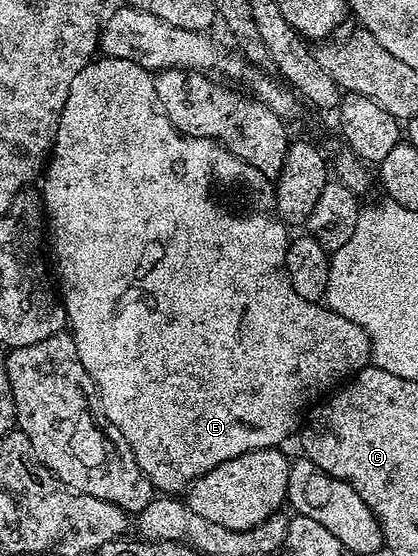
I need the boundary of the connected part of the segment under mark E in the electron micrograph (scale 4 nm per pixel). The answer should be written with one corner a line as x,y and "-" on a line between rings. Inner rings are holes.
97,57
89,62
86,67
79,69
79,73
75,73
75,81
71,81
71,93
67,93
67,105
63,105
63,113
59,117
59,129
53,142
52,152
47,159
47,166
43,171
43,178
40,180
40,183
42,183
39,183
39,190
41,192
41,201
45,205
47,243
51,248
51,259
55,264
56,278
59,280
59,295
65,305
67,327
75,341
75,349
79,353
79,361
83,365
83,369
87,369
91,381
95,381
97,396
100,397
101,404
103,405
103,413
107,413
111,425
115,425
123,433
123,437
127,437
127,445
131,445
131,453
135,453
135,461
139,465
139,469
151,480
154,488
161,493
181,493
192,485
199,476
207,474
211,469
215,469
215,465
219,465
223,461
231,461
235,457
255,449
280,448
282,446
281,442
293,430
296,432
302,426
301,414
304,413
305,406
312,399
318,398
317,400
320,400
326,393
332,392
342,381
348,380
354,373
362,371
370,362
371,356
367,333
363,333
363,329
359,325
355,325
355,321
347,321
347,317
339,317
339,313
335,313
327,305
307,301
303,297
299,297
299,293
295,293
295,289
291,289
291,281
287,277
287,269
285,268
287,249
291,242
290,228
286,224
272,214
269,214
270,216
264,215
261,211
253,211
250,215
232,215
227,208
220,207
213,200
213,183
230,183
233,187
246,187
249,191
265,191
268,187
270,190
270,180
266,179
265,174
259,169
249,166
248,163
244,163
244,161
233,155
232,152
226,151
216,139
182,135
177,130
177,124
172,123
168,119
161,109
161,104
157,102
153,81
154,76
146,71
144,67
135,65
135,61

